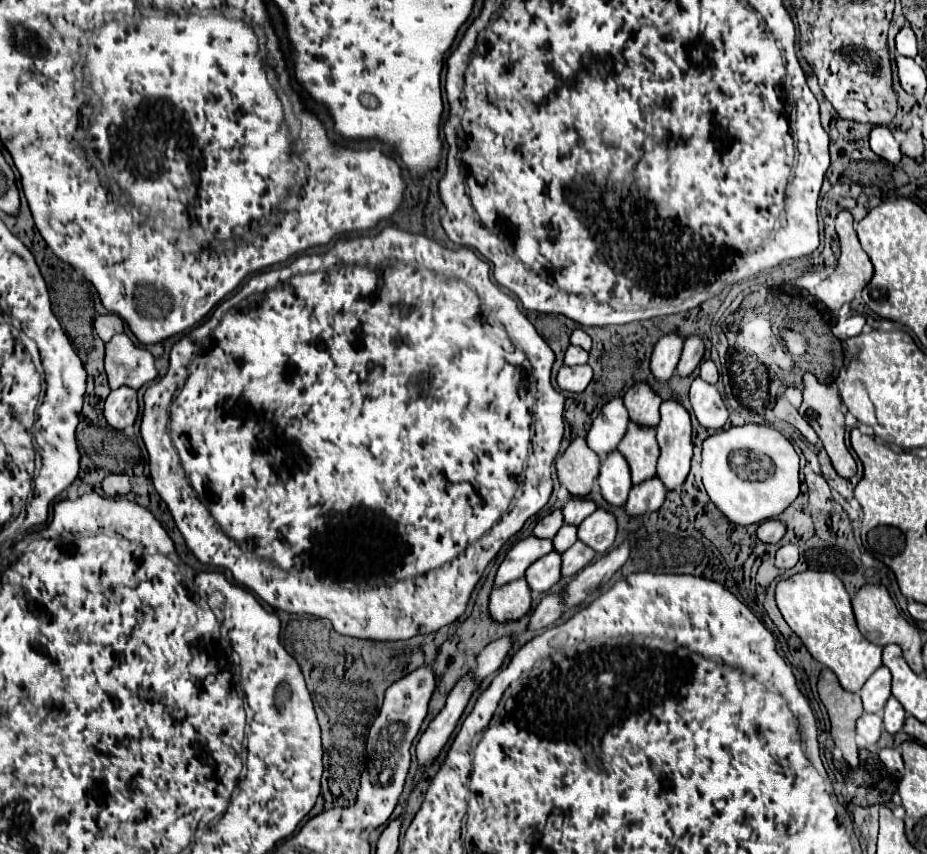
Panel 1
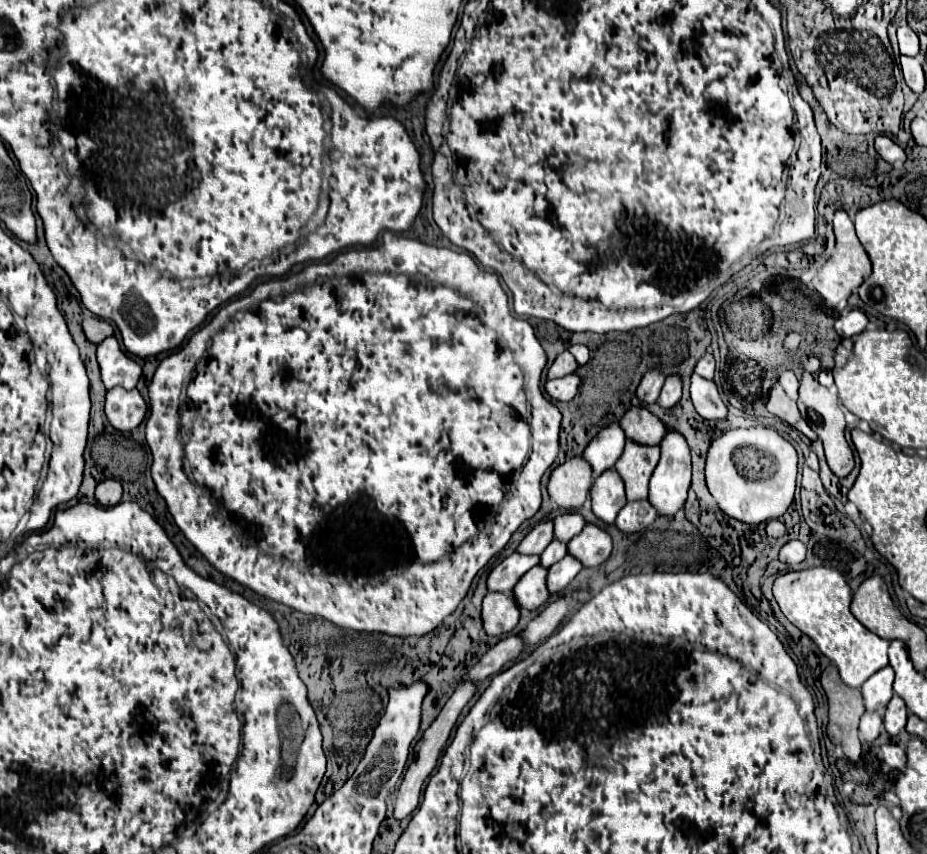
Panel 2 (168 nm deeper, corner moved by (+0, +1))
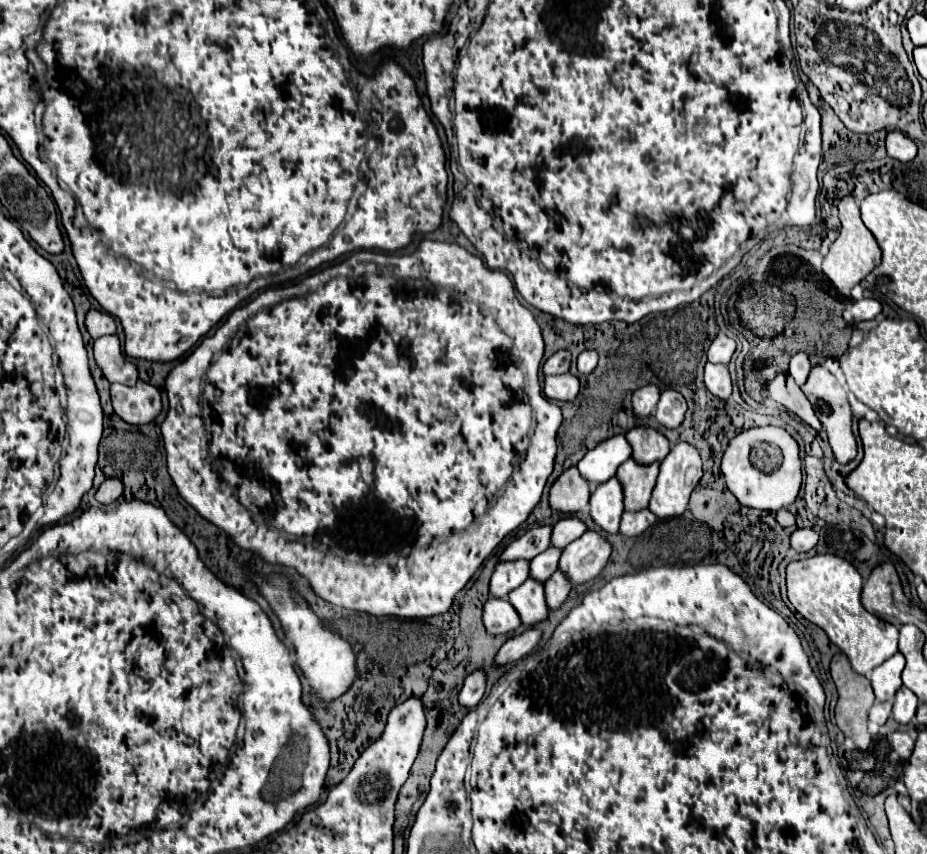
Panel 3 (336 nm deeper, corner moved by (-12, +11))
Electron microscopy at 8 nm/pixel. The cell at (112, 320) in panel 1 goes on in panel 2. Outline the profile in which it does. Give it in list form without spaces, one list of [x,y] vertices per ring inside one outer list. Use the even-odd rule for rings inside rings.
[[[96,316],[86,318],[86,320],[84,320],[84,324],[82,324],[82,328],[84,328],[86,338],[88,338],[90,342],[94,342],[94,344],[100,344],[104,338],[108,338],[108,336],[112,336],[112,334],[114,334],[112,326],[110,326],[106,320],[96,318]]]

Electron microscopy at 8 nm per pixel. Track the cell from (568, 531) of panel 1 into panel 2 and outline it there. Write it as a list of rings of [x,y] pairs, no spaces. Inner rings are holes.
[[[550,542],[548,548],[542,552],[540,556],[540,566],[544,568],[550,568],[552,564],[556,564],[558,560],[562,560],[566,556],[566,544],[564,542]]]

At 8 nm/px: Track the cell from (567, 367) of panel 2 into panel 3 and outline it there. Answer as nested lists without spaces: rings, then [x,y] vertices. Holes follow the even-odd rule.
[[[558,350],[556,354],[552,354],[546,364],[544,364],[544,374],[564,374],[570,370],[570,352],[568,350]]]

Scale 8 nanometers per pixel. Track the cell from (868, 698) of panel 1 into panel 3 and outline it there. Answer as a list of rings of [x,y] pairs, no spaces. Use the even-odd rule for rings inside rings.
[[[896,652],[892,658],[888,658],[872,672],[870,682],[878,700],[888,700],[888,702],[894,700],[898,688],[902,686],[902,676],[900,676],[902,670],[904,670],[904,656]]]

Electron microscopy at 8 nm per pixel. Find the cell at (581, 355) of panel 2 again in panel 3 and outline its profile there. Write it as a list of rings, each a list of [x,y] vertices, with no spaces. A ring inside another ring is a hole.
[[[584,350],[584,352],[580,352],[580,356],[578,356],[578,370],[580,370],[582,374],[590,374],[590,372],[596,368],[596,362],[598,362],[596,350]]]

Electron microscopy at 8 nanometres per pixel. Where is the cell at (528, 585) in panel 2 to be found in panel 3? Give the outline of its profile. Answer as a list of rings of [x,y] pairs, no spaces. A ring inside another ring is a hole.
[[[528,578],[520,588],[508,594],[512,606],[518,610],[522,624],[532,626],[548,616],[548,604],[544,604],[544,584]]]

